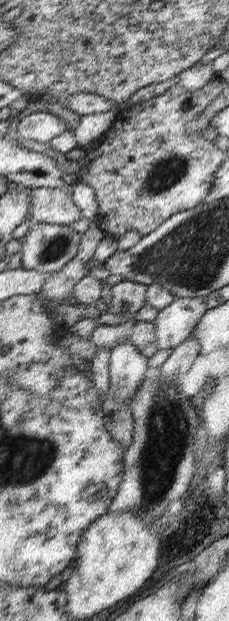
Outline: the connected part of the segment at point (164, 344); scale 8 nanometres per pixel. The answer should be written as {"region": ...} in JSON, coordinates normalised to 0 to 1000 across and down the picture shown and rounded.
{"region":[[[895,477],[773,480],[738,494],[694,501],[677,519],[690,523],[699,562],[777,560],[856,536],[869,520],[913,499]]]}

